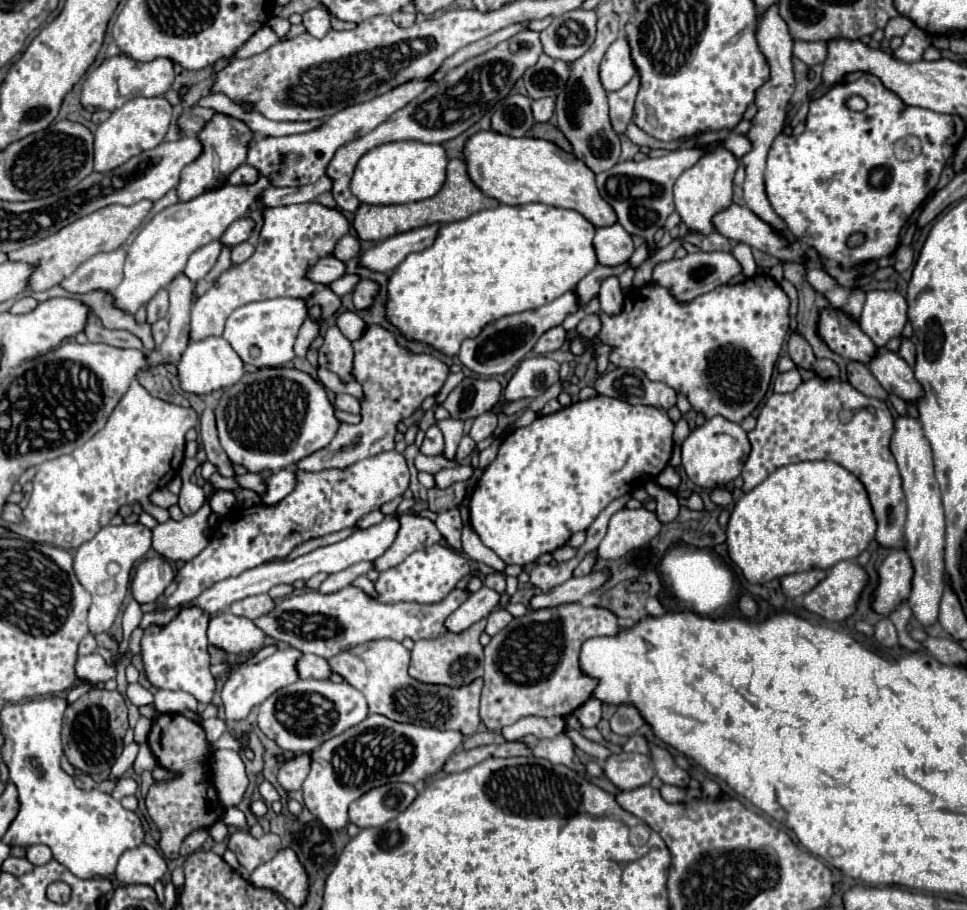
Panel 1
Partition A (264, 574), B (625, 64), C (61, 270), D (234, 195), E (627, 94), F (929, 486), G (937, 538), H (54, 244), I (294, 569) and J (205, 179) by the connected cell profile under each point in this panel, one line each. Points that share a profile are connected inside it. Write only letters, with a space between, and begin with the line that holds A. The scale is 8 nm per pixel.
A I
B
C H
D
E
F G
J

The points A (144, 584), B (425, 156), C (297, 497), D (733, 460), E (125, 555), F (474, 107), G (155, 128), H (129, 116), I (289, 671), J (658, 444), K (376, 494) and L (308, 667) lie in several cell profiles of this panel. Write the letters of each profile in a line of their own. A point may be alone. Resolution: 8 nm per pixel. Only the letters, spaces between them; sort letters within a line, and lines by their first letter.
A
B
C K
D
E
F
G H
I
J
L

